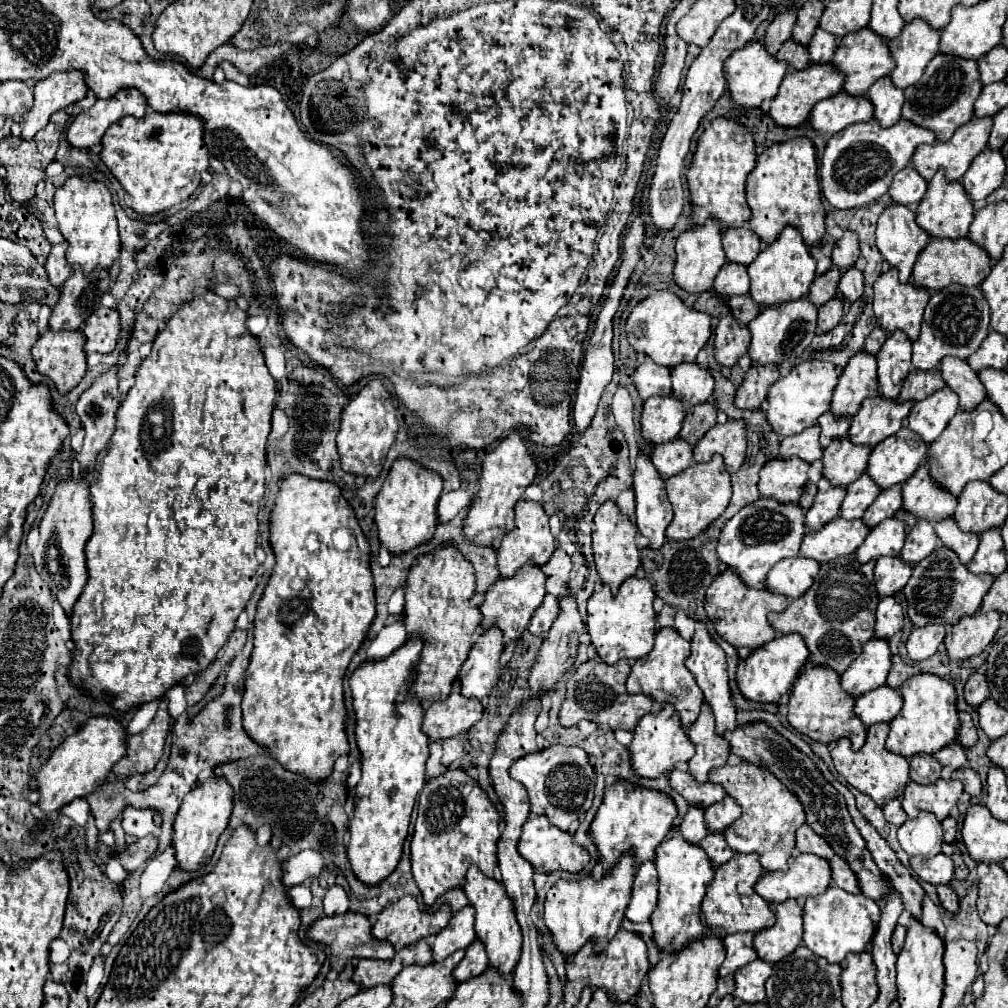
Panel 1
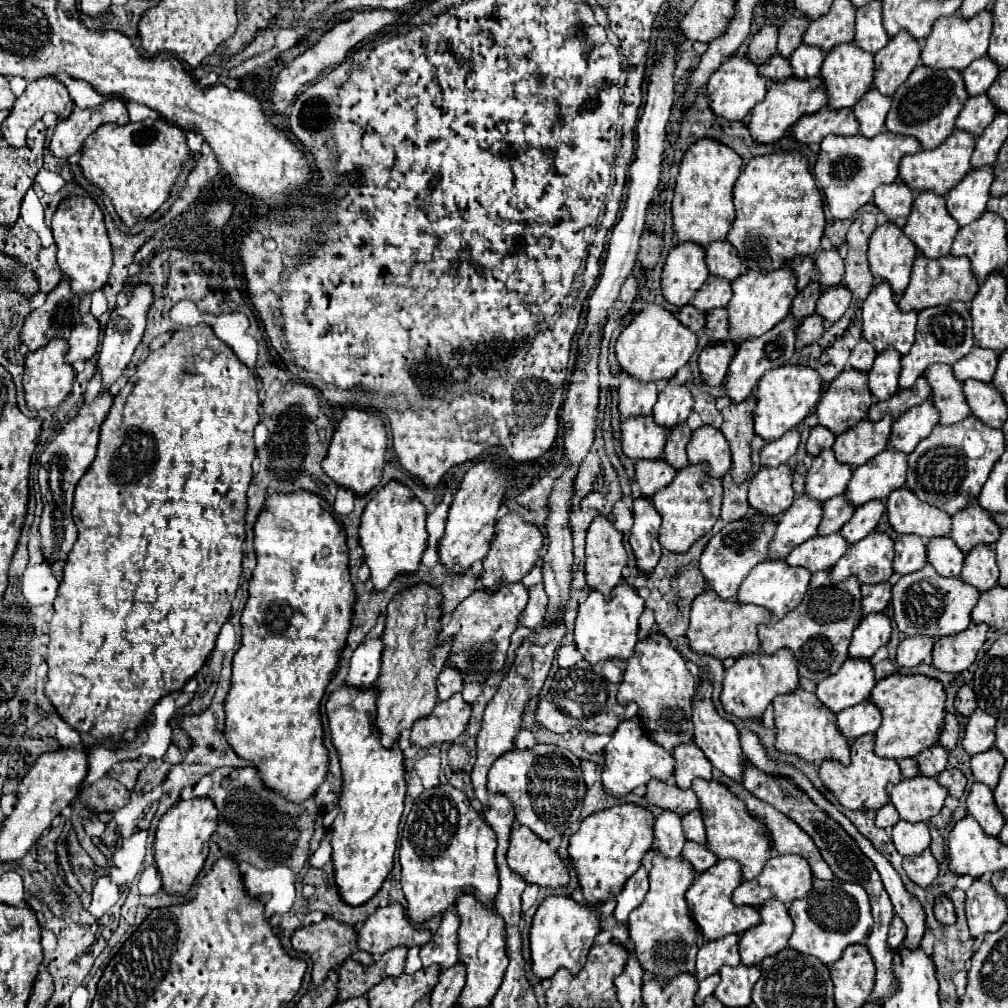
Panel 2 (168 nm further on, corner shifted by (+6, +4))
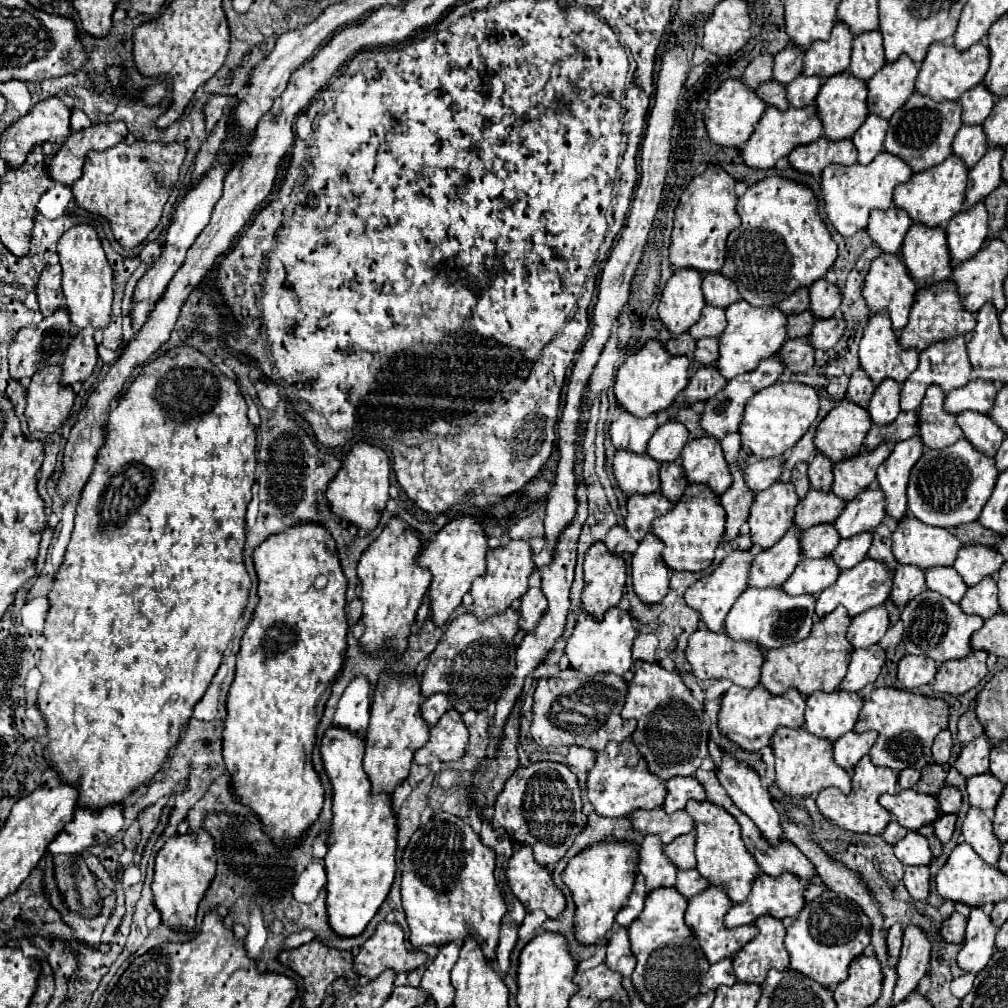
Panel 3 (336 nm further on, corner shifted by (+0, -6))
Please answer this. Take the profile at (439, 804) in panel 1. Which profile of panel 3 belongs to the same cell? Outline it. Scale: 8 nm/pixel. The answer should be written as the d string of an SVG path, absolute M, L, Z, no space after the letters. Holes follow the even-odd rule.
M436 813L426 827L420 827L418 833L412 835L408 847L404 849L402 861L402 903L410 929L410 943L414 947L446 945L464 943L466 937L474 937L480 941L486 961L494 961L498 931L502 915L506 913L506 903L494 881L494 851L490 847L484 847L480 837L460 817L454 817L450 813Z

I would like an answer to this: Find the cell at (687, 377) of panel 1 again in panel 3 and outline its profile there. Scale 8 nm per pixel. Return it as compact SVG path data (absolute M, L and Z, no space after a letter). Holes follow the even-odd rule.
M666 421L652 435L646 455L654 457L654 461L658 463L672 463L680 457L680 451L686 445L686 439L688 439L688 431L686 427L682 427L682 423Z

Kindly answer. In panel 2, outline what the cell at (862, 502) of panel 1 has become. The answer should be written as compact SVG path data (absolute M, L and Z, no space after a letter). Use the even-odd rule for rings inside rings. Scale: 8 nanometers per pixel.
M844 493L840 497L832 497L832 501L824 503L824 517L818 527L818 535L830 535L842 529L842 525L854 515L852 505L844 501Z

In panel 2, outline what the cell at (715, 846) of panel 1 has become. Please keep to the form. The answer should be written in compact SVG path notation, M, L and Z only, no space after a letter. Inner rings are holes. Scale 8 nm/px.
M686 841L684 849L682 849L682 857L688 859L698 873L706 871L708 867L712 867L718 861L718 857L710 849L706 849L706 845L696 845L694 841Z

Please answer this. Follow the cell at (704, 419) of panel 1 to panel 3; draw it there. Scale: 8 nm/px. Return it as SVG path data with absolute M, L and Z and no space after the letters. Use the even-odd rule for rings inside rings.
M662 463L660 465L660 493L670 499L670 503L678 503L686 489L686 479L680 463Z

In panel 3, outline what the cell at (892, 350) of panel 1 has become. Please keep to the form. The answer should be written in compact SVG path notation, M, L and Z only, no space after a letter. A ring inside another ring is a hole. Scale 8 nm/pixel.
M892 379L882 381L880 387L876 387L868 413L872 417L872 423L886 425L892 423L900 413L900 385Z

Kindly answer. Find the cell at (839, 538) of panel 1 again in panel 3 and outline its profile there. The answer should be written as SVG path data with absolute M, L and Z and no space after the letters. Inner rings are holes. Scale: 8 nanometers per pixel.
M830 557L822 559L802 559L794 573L784 581L782 589L788 595L818 595L826 587L830 587L840 575L840 569L834 565Z

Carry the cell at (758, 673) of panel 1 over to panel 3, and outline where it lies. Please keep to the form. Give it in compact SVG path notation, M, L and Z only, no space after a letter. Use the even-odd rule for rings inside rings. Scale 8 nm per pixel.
M732 685L728 693L722 697L722 707L718 713L720 733L748 753L758 753L762 747L770 745L770 739L778 727L800 729L802 725L804 725L804 697L798 695L798 691L794 689L784 695L770 695L762 685L756 685L750 691Z

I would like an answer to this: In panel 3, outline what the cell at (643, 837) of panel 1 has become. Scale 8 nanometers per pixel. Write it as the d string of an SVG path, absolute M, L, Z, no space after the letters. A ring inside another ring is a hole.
M600 841L586 847L570 859L562 871L562 881L570 889L576 911L574 911L574 935L582 945L600 945L614 925L616 913L626 905L628 895L634 887L638 865L638 847L622 841Z

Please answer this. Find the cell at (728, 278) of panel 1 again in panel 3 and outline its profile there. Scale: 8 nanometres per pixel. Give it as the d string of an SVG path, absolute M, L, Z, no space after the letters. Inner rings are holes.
M706 305L702 309L702 317L700 321L688 331L692 335L692 339L700 341L704 337L718 337L726 327L726 315L724 315L724 309L718 309L718 307L710 307Z

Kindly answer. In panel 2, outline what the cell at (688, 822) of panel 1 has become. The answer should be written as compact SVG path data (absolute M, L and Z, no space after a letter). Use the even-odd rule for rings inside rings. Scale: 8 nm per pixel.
M664 811L660 817L656 817L654 823L654 835L656 835L656 849L668 857L678 857L682 853L682 847L686 843L684 829L682 829L682 817L672 811Z

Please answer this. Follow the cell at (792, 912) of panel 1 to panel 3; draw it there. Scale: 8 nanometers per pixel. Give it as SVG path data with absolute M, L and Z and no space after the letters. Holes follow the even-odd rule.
M764 915L754 925L758 927L758 935L732 957L732 967L738 983L762 985L770 969L786 971L790 959L784 947L786 929L782 921Z

